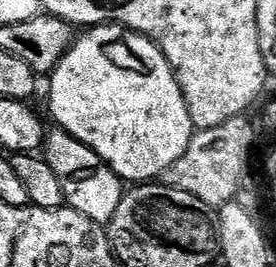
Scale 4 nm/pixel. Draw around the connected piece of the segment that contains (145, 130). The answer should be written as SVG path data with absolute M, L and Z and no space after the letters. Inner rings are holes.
M102 24L86 29L82 34L85 35L82 38L80 35L74 41L73 47L63 56L63 60L59 60L59 64L47 78L47 82L49 82L49 110L53 113L54 120L57 121L54 123L60 129L66 130L75 140L87 144L87 148L91 148L97 153L120 176L122 182L149 184L160 179L167 172L167 168L171 168L171 164L175 164L175 160L179 160L179 156L183 156L183 152L187 152L187 144L193 139L195 133L193 121L187 112L187 104L183 100L183 92L179 88L176 76L173 75L171 64L167 64L163 52L150 38L136 34L135 31L128 30L125 26Z

